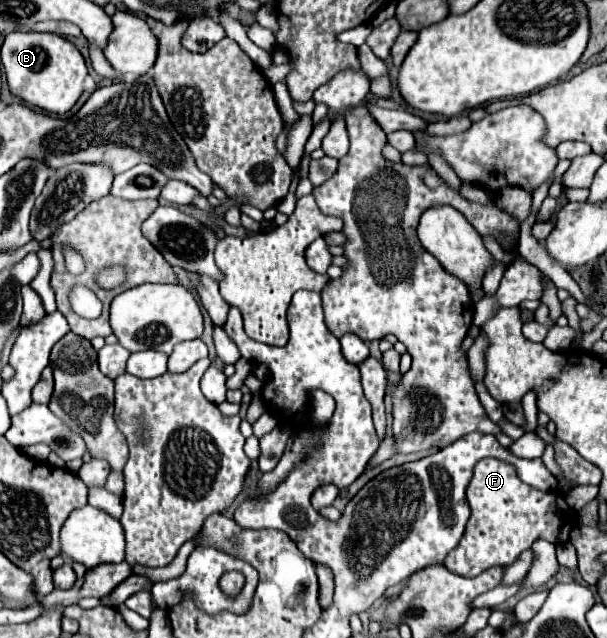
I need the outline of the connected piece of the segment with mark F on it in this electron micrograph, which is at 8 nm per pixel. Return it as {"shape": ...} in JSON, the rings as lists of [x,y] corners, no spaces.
{"shape":[[[483,458],[477,462],[475,470],[473,470],[473,478],[467,486],[467,502],[471,506],[471,518],[467,522],[467,530],[459,542],[457,548],[453,548],[443,566],[449,568],[449,572],[461,574],[465,578],[473,578],[479,576],[483,570],[491,568],[491,566],[509,566],[515,562],[515,558],[523,552],[529,550],[531,544],[539,538],[549,540],[549,542],[565,542],[569,540],[571,530],[577,526],[577,514],[569,508],[569,504],[565,502],[565,496],[561,496],[559,492],[555,494],[551,492],[541,492],[525,482],[519,480],[515,466],[511,466],[505,460],[497,460],[497,458]]]}

